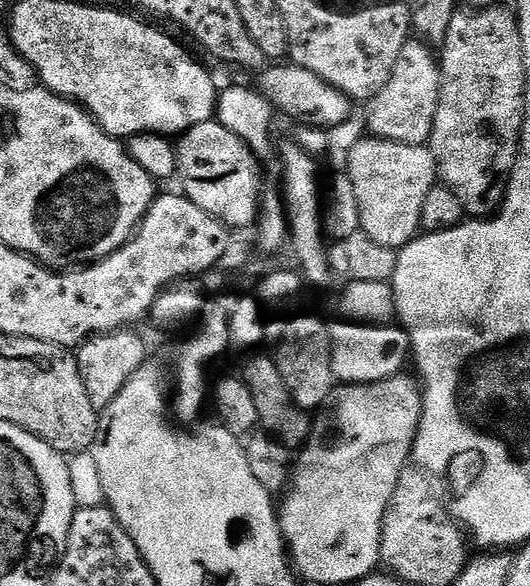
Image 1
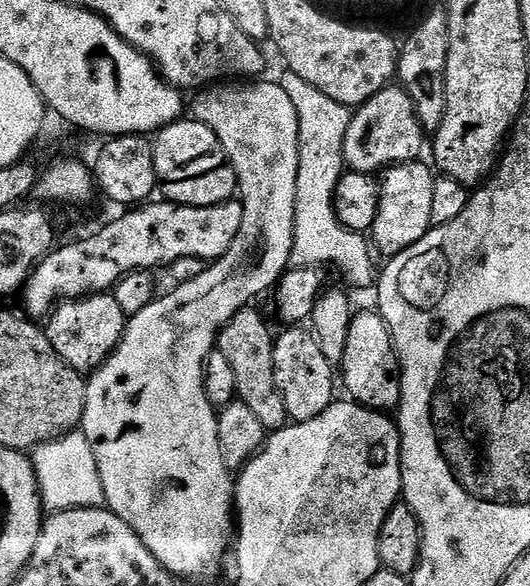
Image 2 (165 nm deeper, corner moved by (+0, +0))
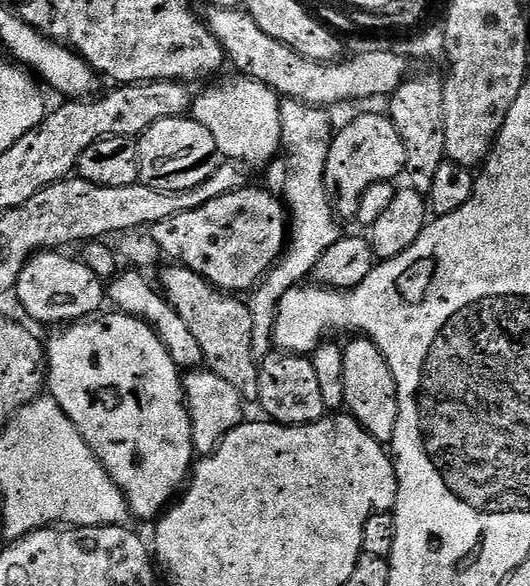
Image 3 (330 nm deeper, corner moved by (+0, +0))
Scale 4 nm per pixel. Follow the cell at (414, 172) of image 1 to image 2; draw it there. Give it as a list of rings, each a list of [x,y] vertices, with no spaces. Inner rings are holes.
[[[424,162],[394,164],[383,169],[379,177],[380,201],[370,240],[373,245],[376,243],[385,252],[385,257],[391,258],[398,255],[402,249],[418,242],[426,235],[428,229],[433,227],[430,205],[434,202],[436,176],[433,169],[429,168],[424,165]]]

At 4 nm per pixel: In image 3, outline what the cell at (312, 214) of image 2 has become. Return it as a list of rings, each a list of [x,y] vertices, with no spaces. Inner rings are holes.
[[[285,97],[281,101],[280,116],[283,118],[285,126],[284,144],[286,152],[290,156],[288,160],[288,178],[286,180],[286,194],[284,193],[286,206],[290,215],[290,237],[288,247],[285,249],[284,256],[277,265],[269,272],[265,279],[261,281],[258,289],[253,291],[254,298],[250,300],[249,308],[254,318],[254,334],[251,340],[251,349],[253,351],[254,360],[261,364],[265,358],[274,350],[274,337],[276,326],[276,314],[280,306],[280,302],[292,288],[301,285],[308,276],[309,278],[315,273],[318,260],[334,244],[342,237],[342,230],[339,230],[339,219],[335,215],[335,207],[325,186],[325,164],[326,158],[329,156],[329,146],[334,135],[334,127],[332,128],[332,120],[327,113],[327,109],[315,105],[304,105],[301,101]]]

